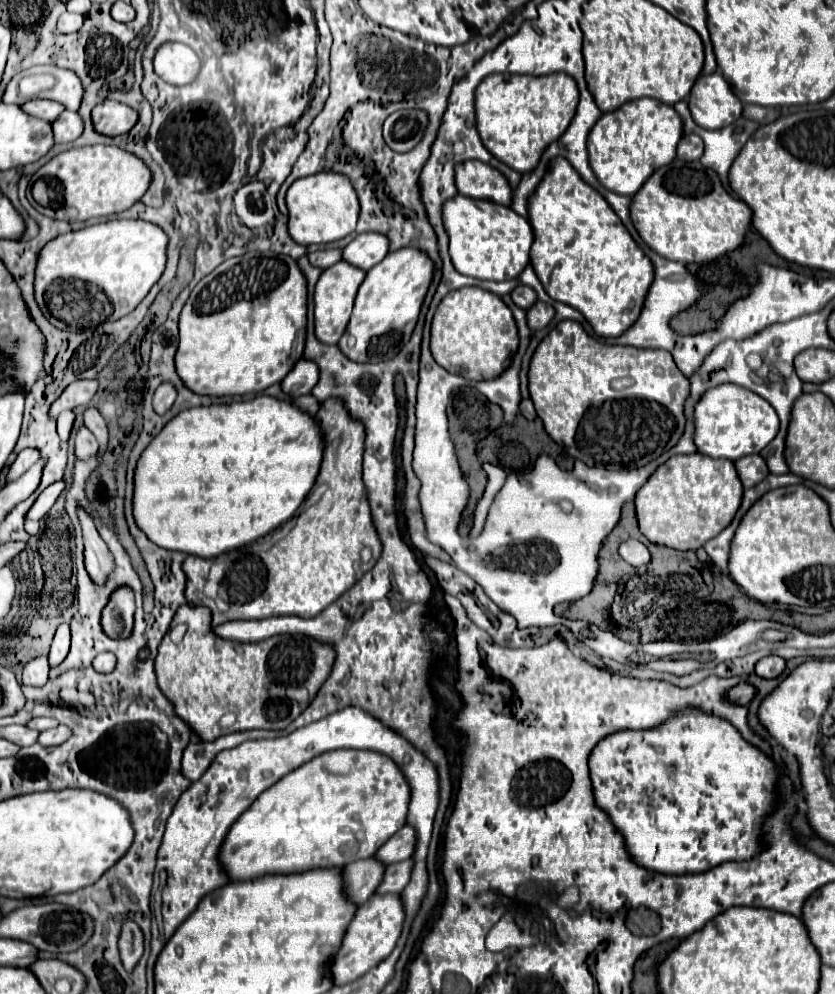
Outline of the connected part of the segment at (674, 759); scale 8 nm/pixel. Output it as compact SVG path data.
M682 714L682 718L666 722L662 730L612 734L590 754L598 806L610 814L614 826L624 834L632 858L660 874L710 870L718 862L740 862L758 854L758 848L762 848L758 826L774 806L778 764L782 762L768 758L736 734L734 726L708 714Z

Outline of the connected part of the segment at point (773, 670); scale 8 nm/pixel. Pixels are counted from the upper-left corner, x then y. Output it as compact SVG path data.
M766 656L762 660L758 660L756 664L756 674L762 678L778 678L786 668L784 658L780 656Z

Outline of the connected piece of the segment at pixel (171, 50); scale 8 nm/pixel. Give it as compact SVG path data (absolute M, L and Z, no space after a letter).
M164 42L154 54L154 72L176 86L190 84L198 74L198 56L196 52L182 42Z

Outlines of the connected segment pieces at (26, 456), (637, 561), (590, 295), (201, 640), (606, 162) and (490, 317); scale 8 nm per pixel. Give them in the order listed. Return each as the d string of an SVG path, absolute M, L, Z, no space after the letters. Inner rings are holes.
M22 450L6 474L6 484L18 480L34 462L38 460L38 450Z
M628 538L628 540L624 540L624 542L620 544L620 556L622 556L626 562L630 562L632 566L644 566L644 564L650 562L650 552L648 552L648 548L646 548L642 542L634 540L634 538Z
M566 158L550 160L544 178L528 198L528 222L534 232L530 264L546 294L582 312L596 336L624 334L642 310L642 298L654 278L652 262L618 222L614 210L606 206L606 200L582 182Z
M180 606L172 618L172 626L176 624L186 624L188 630L180 644L174 644L168 636L162 638L154 660L156 682L162 694L172 702L174 714L184 720L202 742L252 728L284 730L312 702L334 664L334 650L308 636L274 636L250 644L244 652L236 652L232 642L220 640L212 628L204 628L204 608ZM226 712L236 714L236 724L224 730L218 726L218 720Z
M638 98L602 114L592 126L586 142L590 168L604 188L622 196L634 196L654 170L676 158L680 138L682 120L672 106L654 98Z
M466 286L448 292L438 304L430 328L430 352L448 372L462 374L466 380L496 378L506 366L510 366L516 348L516 322L500 296L478 286Z

